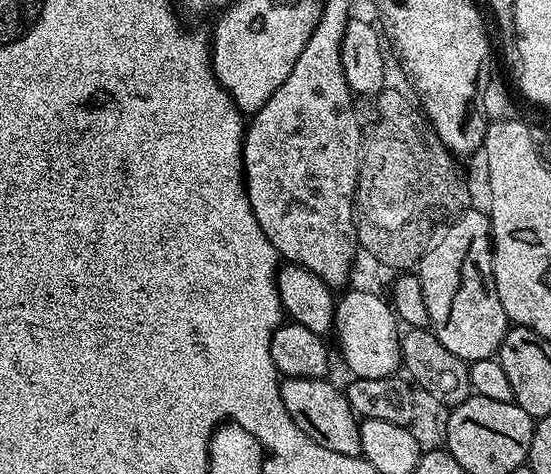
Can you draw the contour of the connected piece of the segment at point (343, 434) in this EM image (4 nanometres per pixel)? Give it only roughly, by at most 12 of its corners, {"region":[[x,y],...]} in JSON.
{"region":[[285,377],[288,418],[336,454],[361,453],[360,420],[329,379]]}

